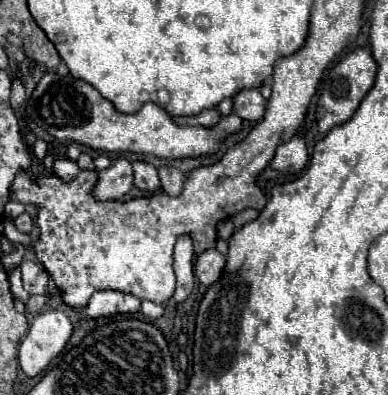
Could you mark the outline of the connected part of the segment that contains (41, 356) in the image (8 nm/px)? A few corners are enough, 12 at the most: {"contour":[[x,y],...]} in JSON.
{"contour":[[53,308],[35,316],[19,366],[37,376],[65,348],[73,326]]}

